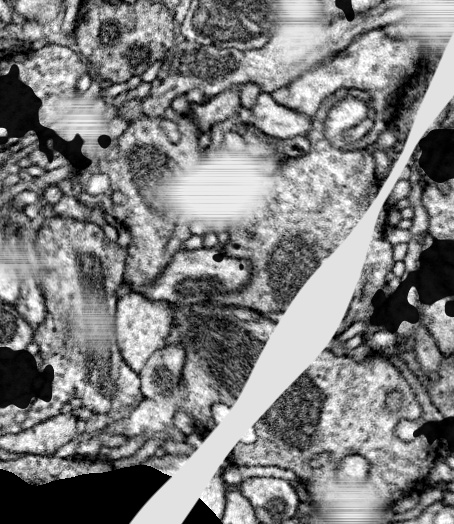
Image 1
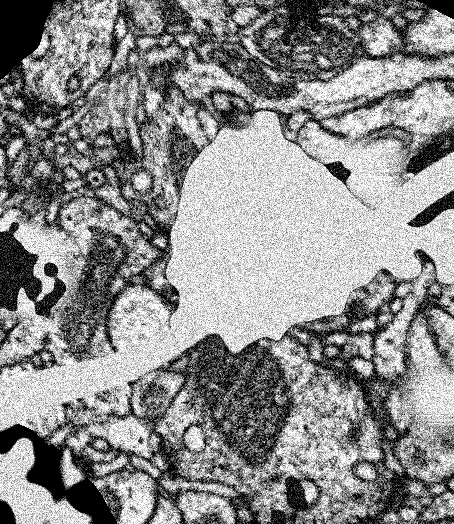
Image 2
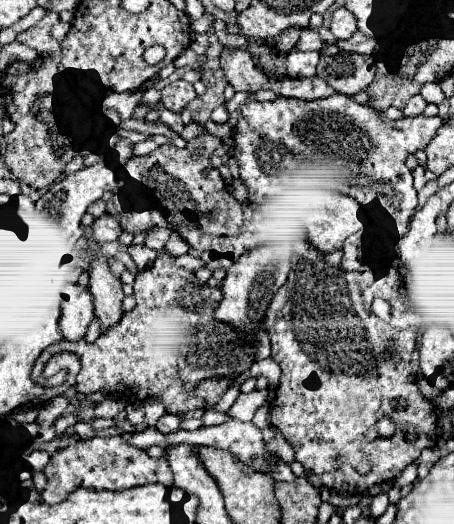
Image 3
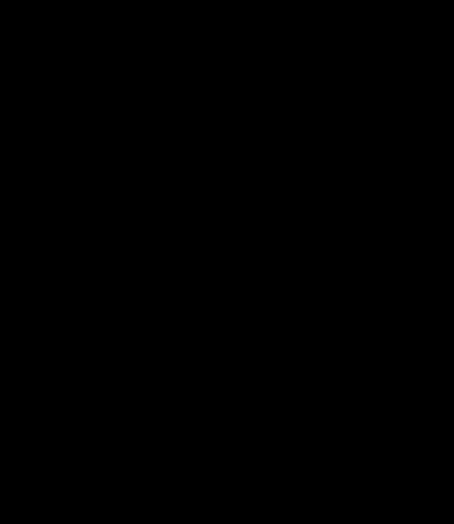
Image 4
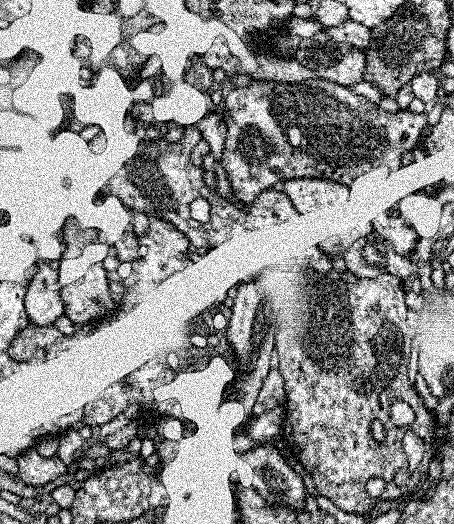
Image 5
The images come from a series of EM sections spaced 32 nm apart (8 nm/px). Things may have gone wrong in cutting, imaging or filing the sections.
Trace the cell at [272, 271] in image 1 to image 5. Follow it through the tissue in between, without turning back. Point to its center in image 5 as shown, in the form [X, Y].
[190, 359]

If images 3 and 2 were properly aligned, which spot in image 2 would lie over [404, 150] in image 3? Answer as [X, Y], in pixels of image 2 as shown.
[37, 348]

